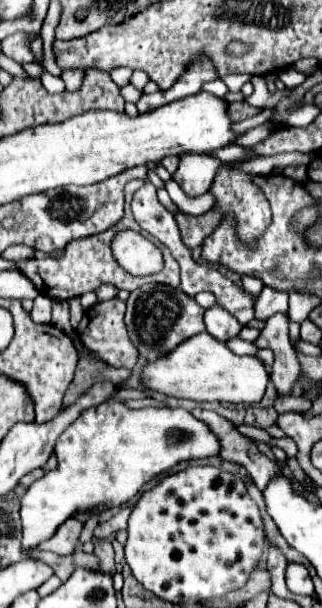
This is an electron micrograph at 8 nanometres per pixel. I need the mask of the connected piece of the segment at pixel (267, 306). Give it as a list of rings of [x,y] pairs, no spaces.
[[[265,285],[255,303],[255,317],[269,319],[275,313],[283,313],[283,315],[287,313],[287,293]]]

